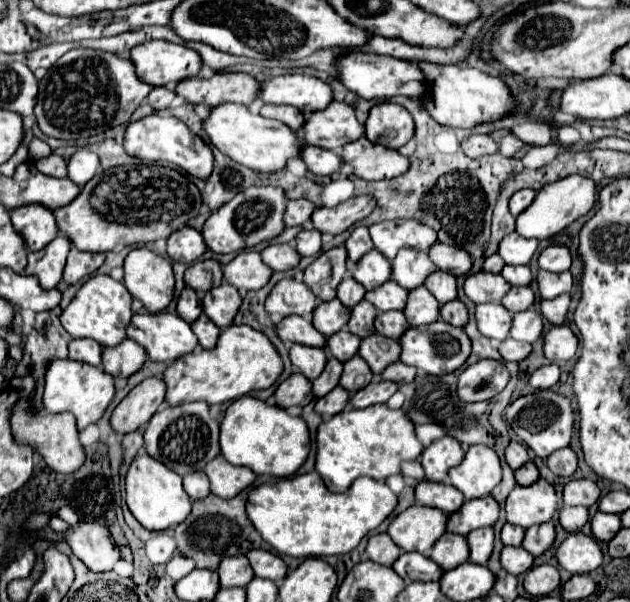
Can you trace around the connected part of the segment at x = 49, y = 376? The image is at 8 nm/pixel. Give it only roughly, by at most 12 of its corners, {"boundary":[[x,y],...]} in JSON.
{"boundary":[[52,360],[42,406],[94,424],[114,396],[102,368]]}

